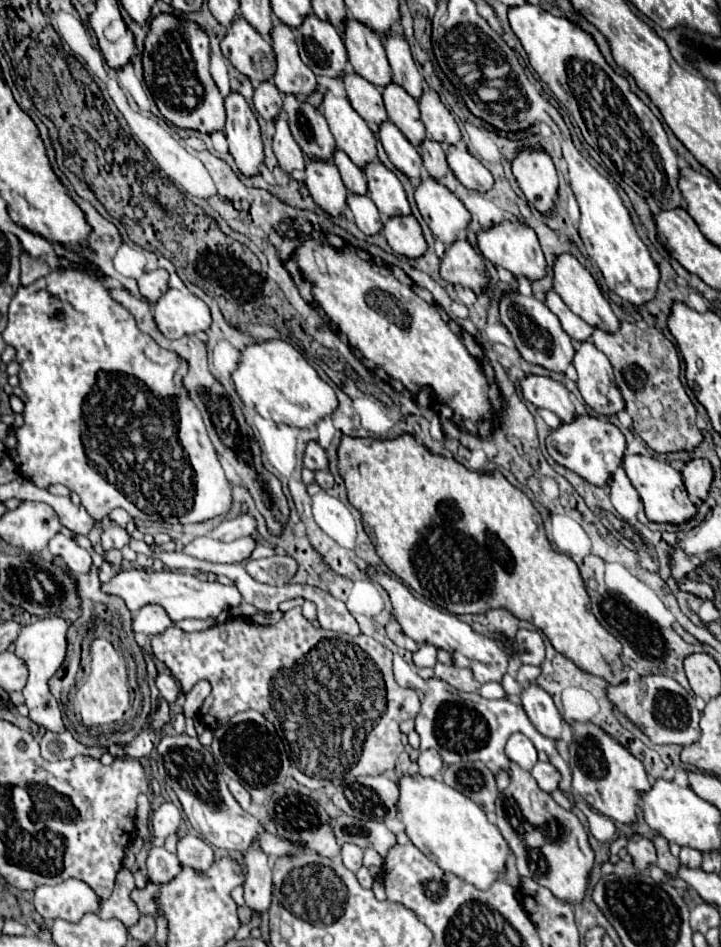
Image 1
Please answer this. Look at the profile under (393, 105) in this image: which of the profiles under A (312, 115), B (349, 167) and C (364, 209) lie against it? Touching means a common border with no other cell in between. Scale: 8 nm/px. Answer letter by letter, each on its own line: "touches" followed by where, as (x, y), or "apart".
A: apart
B: apart
C: apart

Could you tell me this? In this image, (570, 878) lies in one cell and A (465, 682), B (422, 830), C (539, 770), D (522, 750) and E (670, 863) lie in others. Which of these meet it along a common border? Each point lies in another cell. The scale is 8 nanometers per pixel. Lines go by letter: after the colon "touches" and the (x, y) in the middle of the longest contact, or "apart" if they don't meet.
A: apart
B: touches (502, 835)
C: touches (538, 783)
D: touches (519, 765)
E: apart

